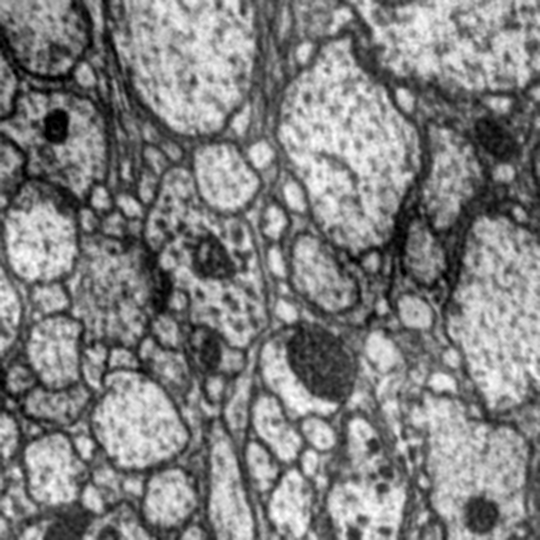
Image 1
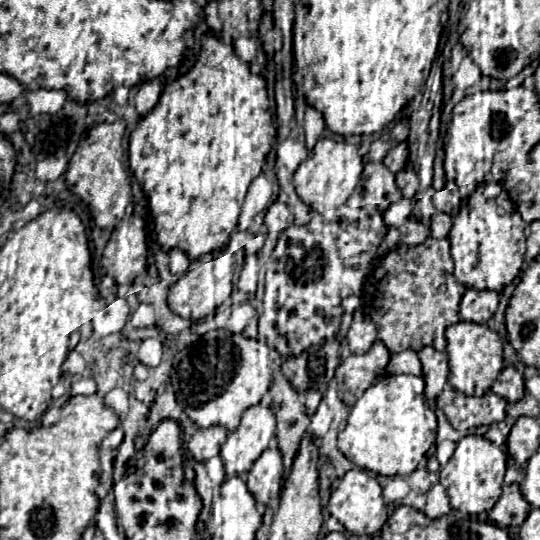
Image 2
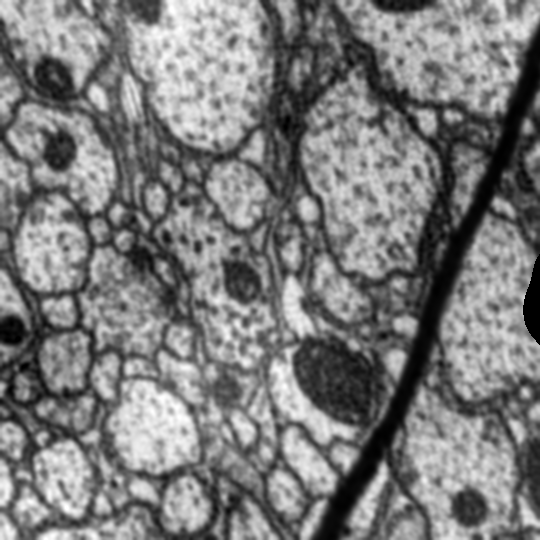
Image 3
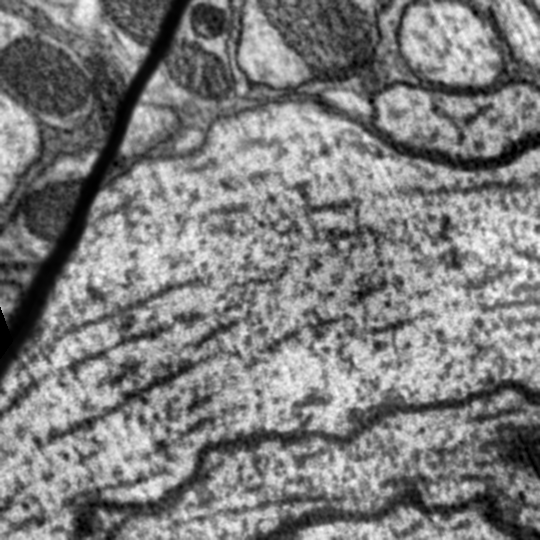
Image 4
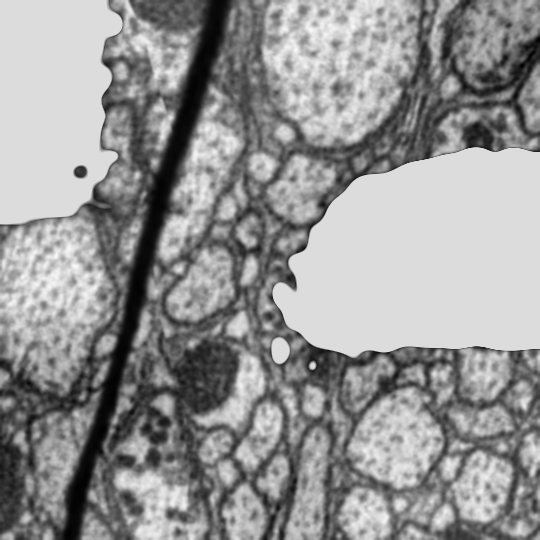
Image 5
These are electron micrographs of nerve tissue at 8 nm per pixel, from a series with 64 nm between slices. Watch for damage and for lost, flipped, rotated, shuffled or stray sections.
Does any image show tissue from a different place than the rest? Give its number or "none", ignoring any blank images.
4

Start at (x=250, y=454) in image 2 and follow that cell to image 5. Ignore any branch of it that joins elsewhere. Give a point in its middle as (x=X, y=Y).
(x=253, y=450)

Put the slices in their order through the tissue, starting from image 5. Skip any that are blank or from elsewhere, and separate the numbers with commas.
5, 1, 2, 3

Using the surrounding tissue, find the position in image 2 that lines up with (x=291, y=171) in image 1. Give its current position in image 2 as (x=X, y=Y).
(x=260, y=166)

